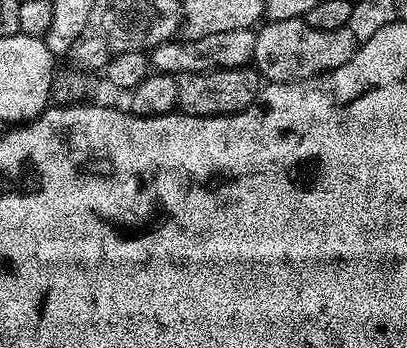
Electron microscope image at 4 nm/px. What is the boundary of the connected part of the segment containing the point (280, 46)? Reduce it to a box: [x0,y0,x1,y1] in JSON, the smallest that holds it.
[253,18,356,83]

